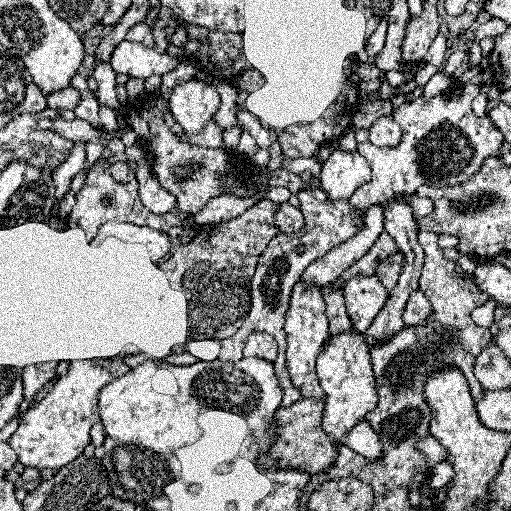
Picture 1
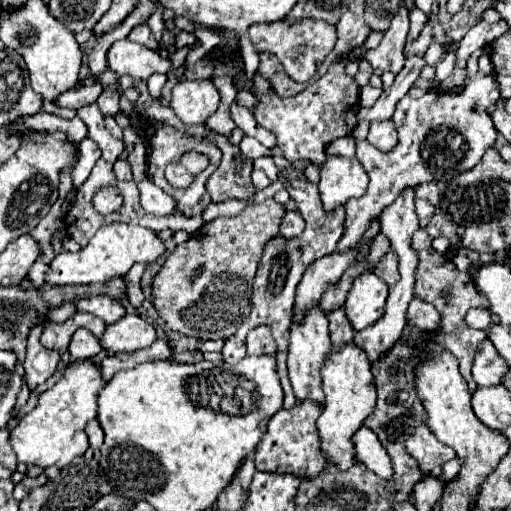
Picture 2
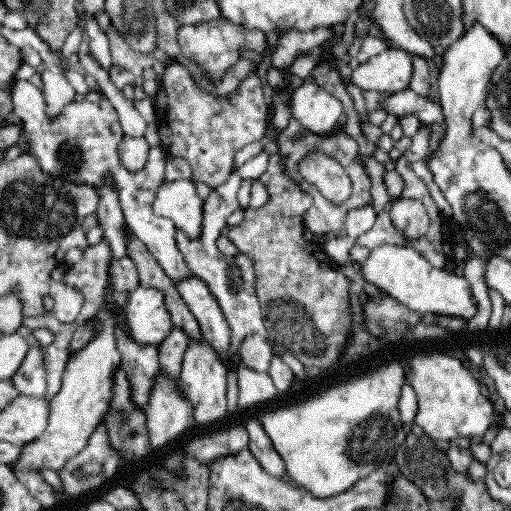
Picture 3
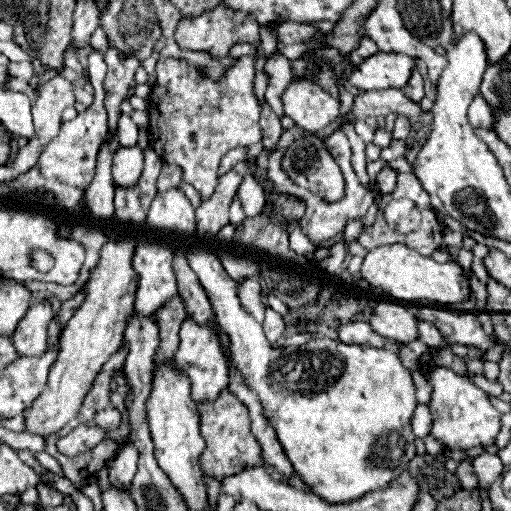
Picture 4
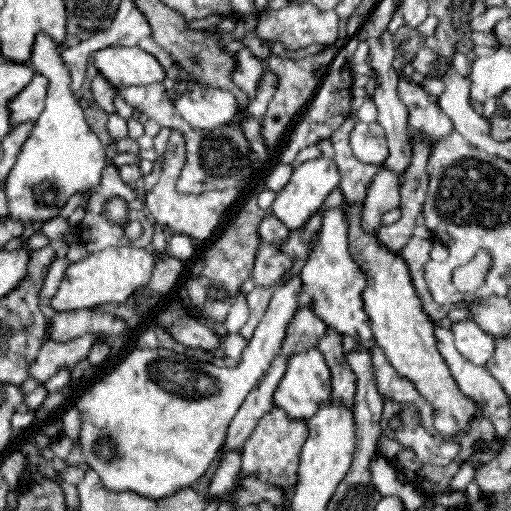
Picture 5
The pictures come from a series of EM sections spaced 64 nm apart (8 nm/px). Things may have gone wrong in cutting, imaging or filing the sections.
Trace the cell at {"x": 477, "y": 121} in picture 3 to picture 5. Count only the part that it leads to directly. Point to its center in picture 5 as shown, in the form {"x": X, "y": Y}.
{"x": 28, "y": 106}

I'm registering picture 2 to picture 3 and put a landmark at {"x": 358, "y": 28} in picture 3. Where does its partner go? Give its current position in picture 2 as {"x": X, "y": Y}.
{"x": 156, "y": 17}

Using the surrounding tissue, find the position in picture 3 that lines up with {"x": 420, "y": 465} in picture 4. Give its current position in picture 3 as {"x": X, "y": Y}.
{"x": 410, "y": 452}

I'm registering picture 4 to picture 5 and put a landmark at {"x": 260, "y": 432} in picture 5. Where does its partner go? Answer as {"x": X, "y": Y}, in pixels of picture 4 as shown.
{"x": 243, "y": 424}

